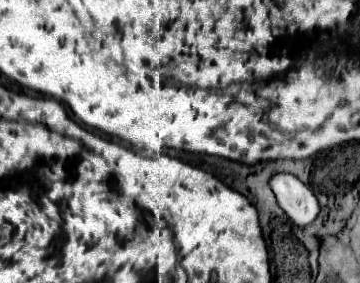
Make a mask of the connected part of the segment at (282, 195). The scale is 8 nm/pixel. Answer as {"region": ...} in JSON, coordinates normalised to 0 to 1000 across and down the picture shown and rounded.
{"region":[[[775,611],[753,633],[753,668],[775,710],[775,731],[825,802],[853,802],[886,767],[886,710],[869,675],[842,654],[819,618]]]}

